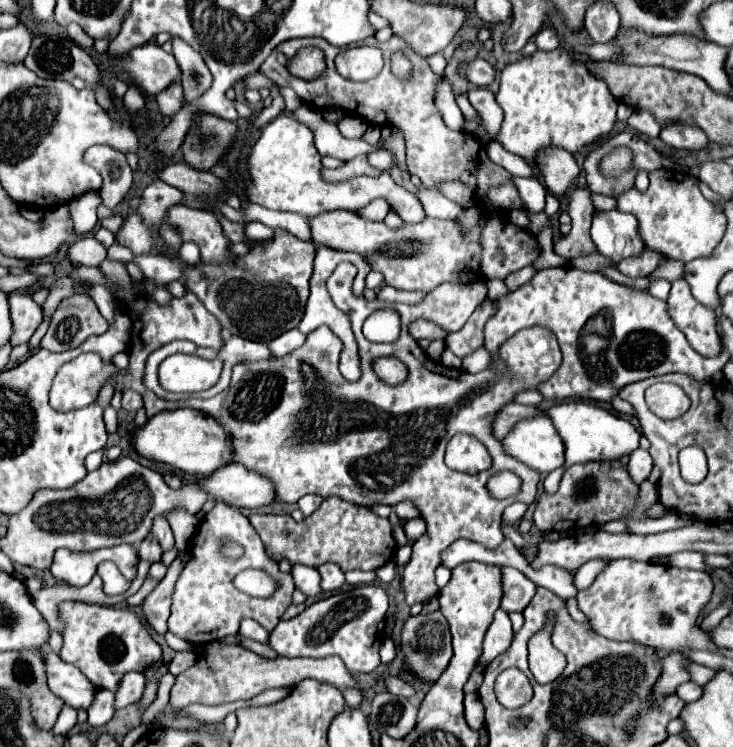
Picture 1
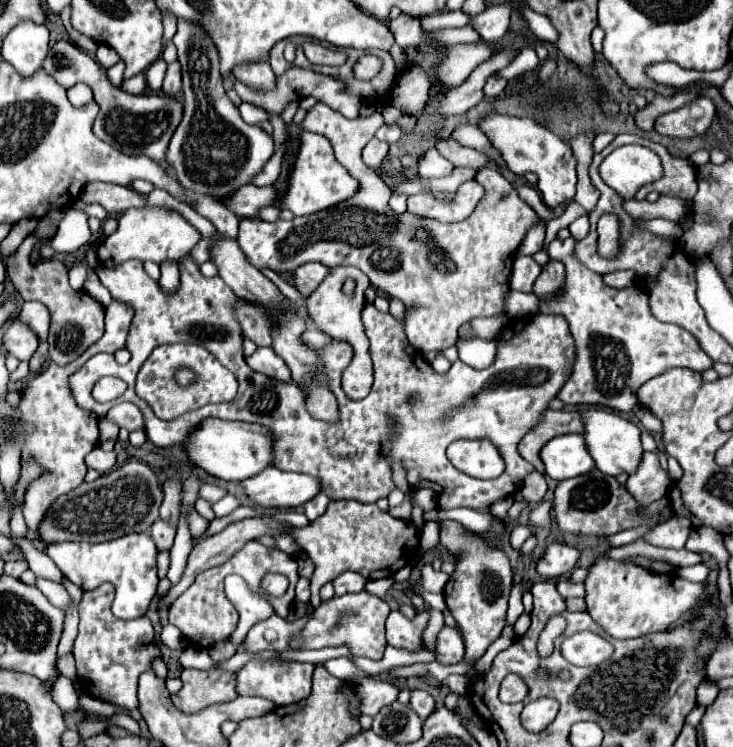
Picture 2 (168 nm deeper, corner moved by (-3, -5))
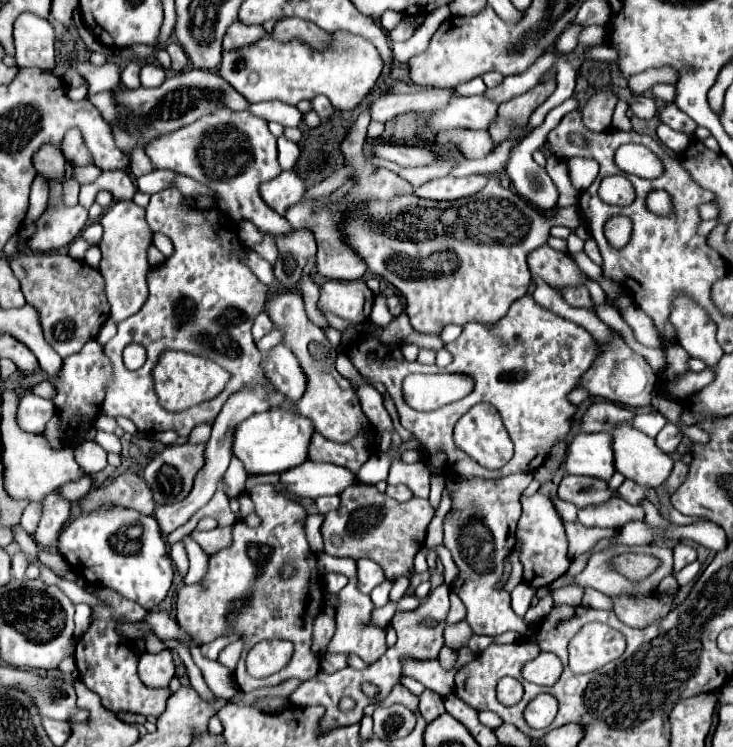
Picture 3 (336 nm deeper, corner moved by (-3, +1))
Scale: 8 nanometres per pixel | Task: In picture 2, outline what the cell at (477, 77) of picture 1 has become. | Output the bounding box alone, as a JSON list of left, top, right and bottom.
[484,75,506,97]

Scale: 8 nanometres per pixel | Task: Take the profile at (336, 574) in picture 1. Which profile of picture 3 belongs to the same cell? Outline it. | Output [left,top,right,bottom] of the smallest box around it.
[356,559,386,595]

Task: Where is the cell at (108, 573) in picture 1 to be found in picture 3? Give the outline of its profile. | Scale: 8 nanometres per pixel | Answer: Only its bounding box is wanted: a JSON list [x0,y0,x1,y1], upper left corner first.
[74,587,170,717]

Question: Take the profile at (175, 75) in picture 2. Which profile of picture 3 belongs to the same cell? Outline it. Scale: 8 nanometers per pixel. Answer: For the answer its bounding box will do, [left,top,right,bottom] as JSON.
[166,43,188,71]

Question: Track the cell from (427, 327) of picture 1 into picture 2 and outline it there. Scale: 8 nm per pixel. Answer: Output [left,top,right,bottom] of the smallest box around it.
[238,103,540,353]

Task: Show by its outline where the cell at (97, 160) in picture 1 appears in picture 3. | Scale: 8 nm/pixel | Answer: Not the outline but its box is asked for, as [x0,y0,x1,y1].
[82,221,102,243]

